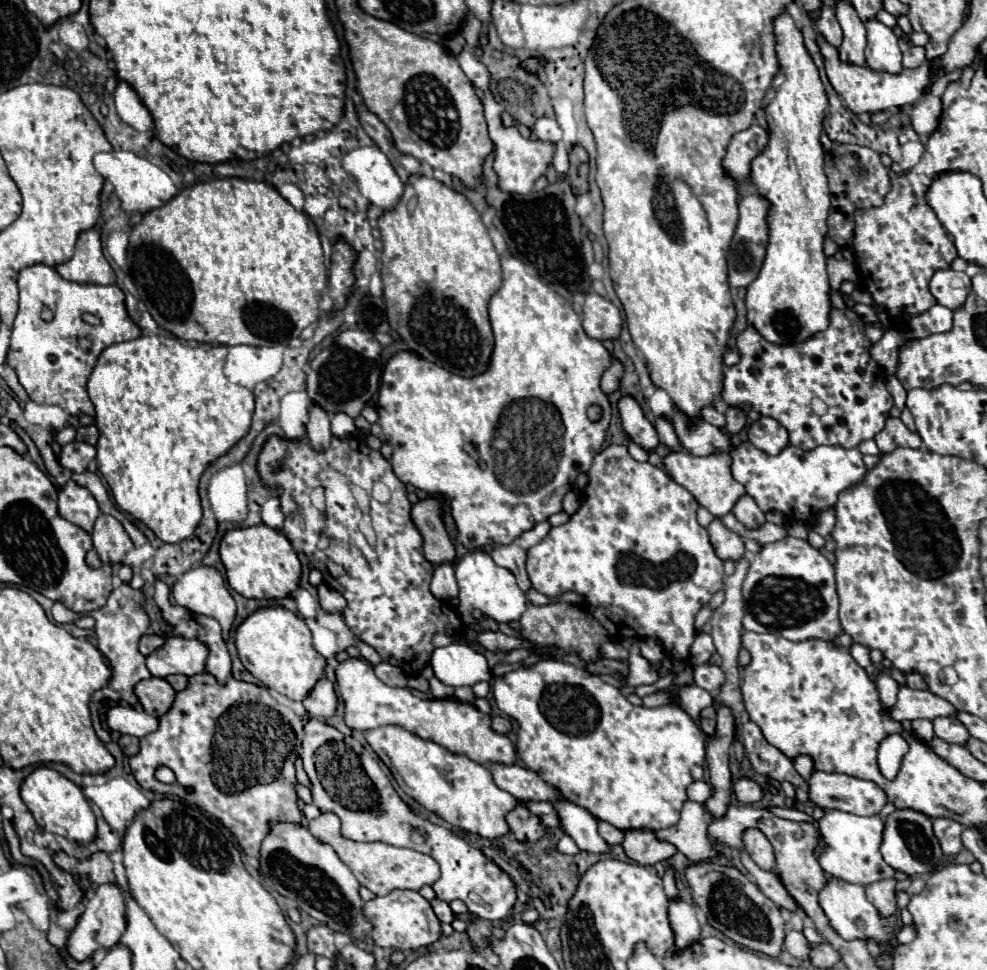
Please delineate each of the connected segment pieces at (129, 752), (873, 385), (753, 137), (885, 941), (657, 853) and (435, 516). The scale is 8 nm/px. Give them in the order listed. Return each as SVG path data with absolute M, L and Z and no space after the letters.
M120 736L118 744L126 756L134 756L140 750L140 740L136 736Z
M830 310L830 326L804 342L796 344L772 344L764 340L758 330L748 324L736 336L736 352L740 362L724 370L724 386L722 386L722 400L728 406L744 408L750 406L752 410L778 420L790 436L790 444L802 450L812 450L816 446L842 446L842 448L856 448L862 440L874 438L888 418L894 400L886 388L886 372L870 358L868 348L872 342L864 334L864 320L854 310Z
M750 126L732 136L728 154L724 158L726 172L740 184L748 180L750 174L750 160L762 152L766 146L766 130L762 126Z
M826 874L826 886L818 892L820 906L830 920L830 926L844 938L844 940L874 940L886 950L892 950L892 938L896 936L898 918L896 916L882 916L878 908L866 898L864 884L850 884L842 878Z
M650 830L624 832L622 848L630 860L634 860L642 866L652 866L652 864L668 860L676 854L676 848L672 844L656 840L656 836Z
M420 500L412 508L412 520L424 538L424 556L430 564L454 564L456 550L448 538L448 532L440 518L438 500Z

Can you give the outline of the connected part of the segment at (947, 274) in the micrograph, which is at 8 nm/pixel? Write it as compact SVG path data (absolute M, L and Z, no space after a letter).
M952 268L938 270L930 280L930 292L938 304L956 310L964 304L970 292L970 278L964 272L956 272Z

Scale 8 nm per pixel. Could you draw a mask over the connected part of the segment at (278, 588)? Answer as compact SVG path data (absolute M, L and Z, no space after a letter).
M266 524L228 530L220 540L220 560L226 568L230 588L246 598L284 598L298 588L300 560L290 540Z

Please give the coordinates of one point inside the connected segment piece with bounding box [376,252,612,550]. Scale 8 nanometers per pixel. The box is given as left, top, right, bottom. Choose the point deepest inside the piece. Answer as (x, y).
(523, 419)

